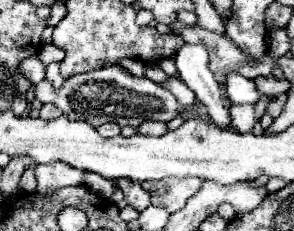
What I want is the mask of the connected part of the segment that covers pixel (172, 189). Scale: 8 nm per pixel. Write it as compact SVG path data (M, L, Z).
M162 178L142 182L142 186L150 192L152 204L160 204L172 214L184 208L186 200L200 190L202 182L200 178Z

